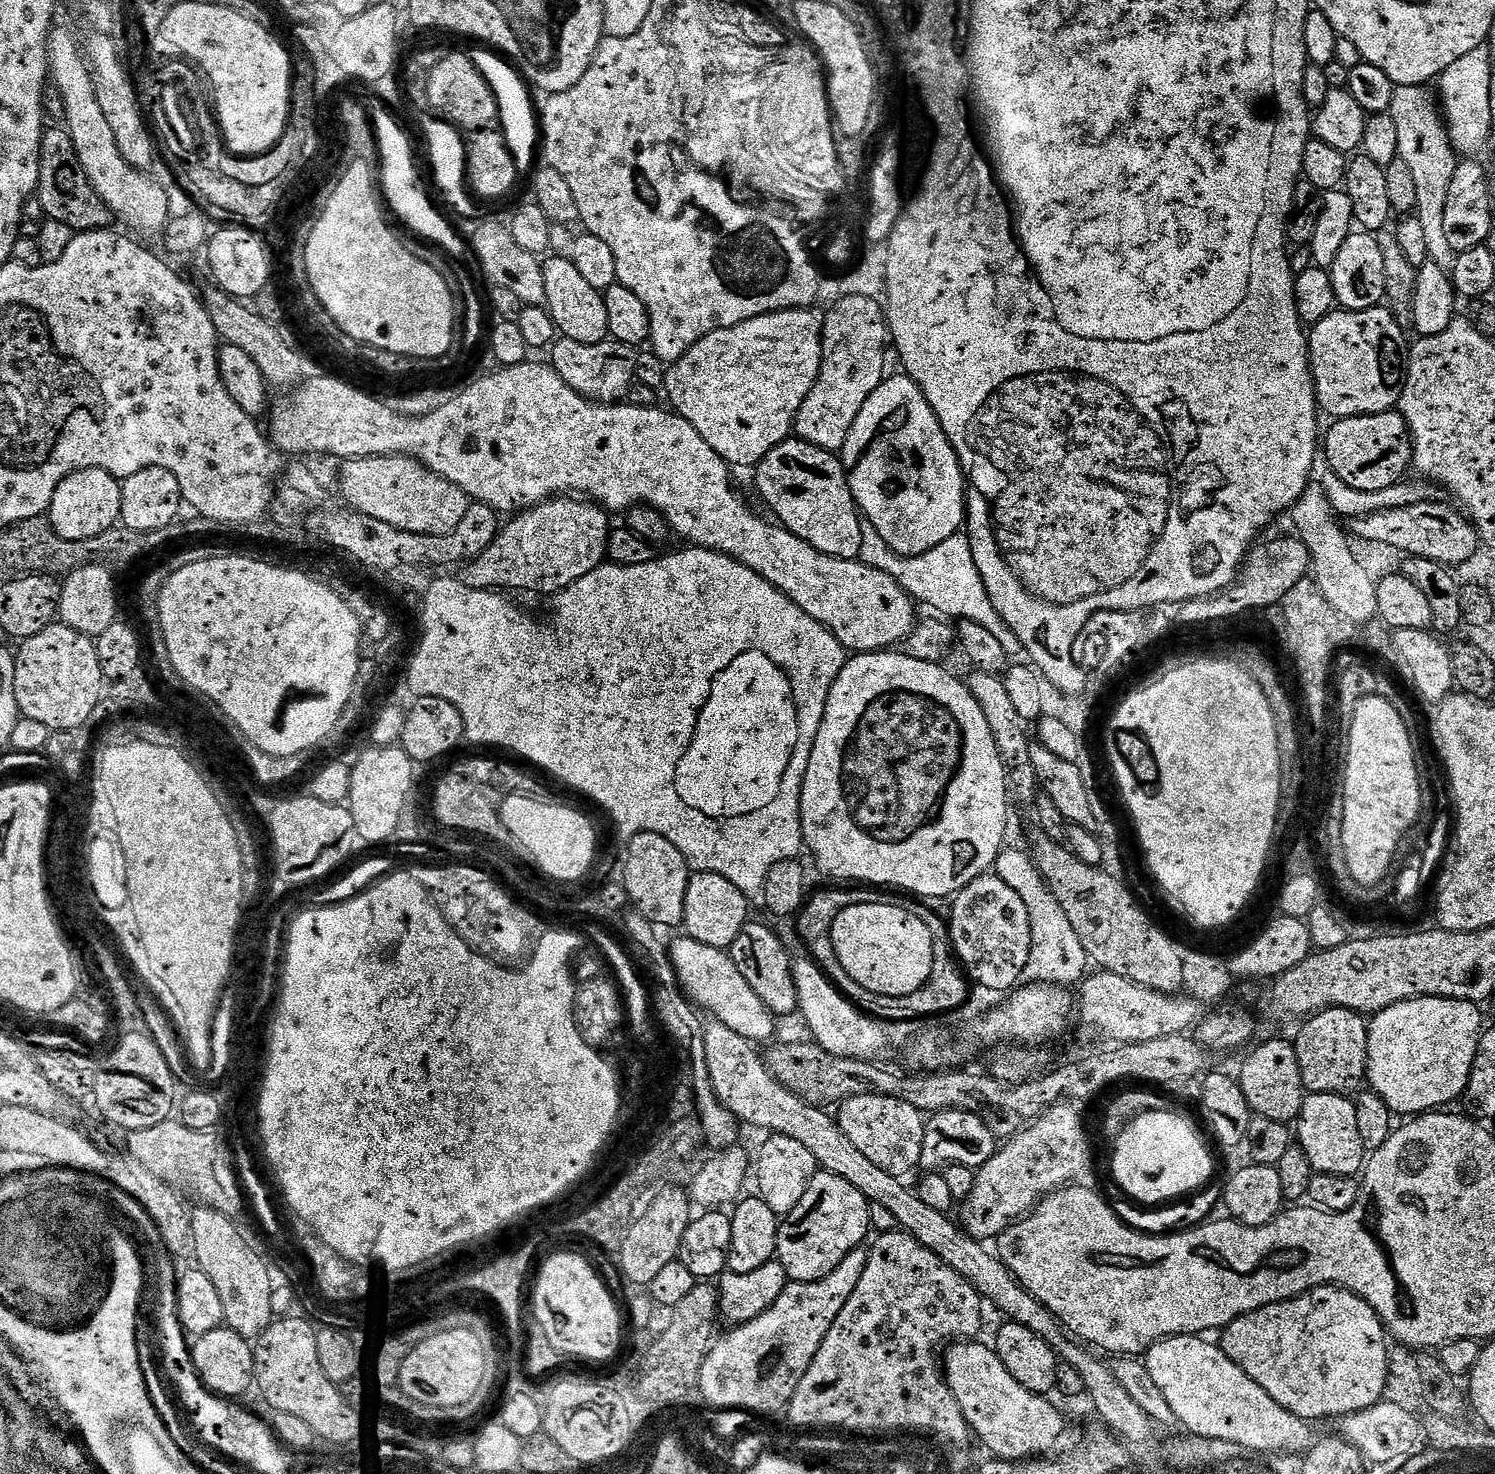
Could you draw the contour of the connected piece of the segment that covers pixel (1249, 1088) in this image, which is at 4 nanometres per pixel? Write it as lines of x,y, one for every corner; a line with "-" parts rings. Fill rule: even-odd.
1270,1040
1260,1045
1238,1071
1238,1079
1256,1116
1276,1119
1288,1124
1299,1117
1306,1089
1300,1073
1295,1043
1284,1040

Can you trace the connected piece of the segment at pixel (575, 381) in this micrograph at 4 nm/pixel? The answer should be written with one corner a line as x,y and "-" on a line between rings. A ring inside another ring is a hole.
560,338
552,344
550,354
551,367
555,368
562,382
566,382
566,386
597,404
615,404
623,401
637,382
637,349
611,338
601,344
583,344

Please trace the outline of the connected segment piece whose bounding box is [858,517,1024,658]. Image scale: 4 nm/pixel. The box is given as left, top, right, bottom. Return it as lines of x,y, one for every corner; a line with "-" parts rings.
861,517
860,525
862,526
862,550
858,558
861,563
890,574
902,586
904,592
912,597
913,601
922,602
938,611
935,613
950,620
978,622
1001,643
1002,650
1006,651
1008,657
1016,658
1018,655
1023,655
1020,640
1008,628
990,601
982,576
976,568
967,533
959,532
951,535
933,550
923,552
921,555
902,556
897,554
878,534
878,530
869,519

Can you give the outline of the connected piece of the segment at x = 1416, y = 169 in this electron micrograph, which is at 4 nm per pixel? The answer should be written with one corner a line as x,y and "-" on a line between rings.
1415,84
1405,88
1397,87
1390,115
1398,130
1399,159
1410,166
1414,183
1418,186
1418,202
1415,211
1424,230
1429,246
1428,259
1433,264
1451,270
1456,264
1456,253
1446,239
1446,198
1450,194
1450,182
1458,163
1458,153
1453,148
1445,115
1437,97
1428,93
1427,87

